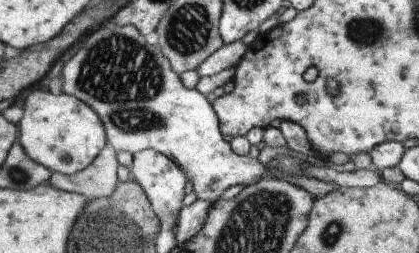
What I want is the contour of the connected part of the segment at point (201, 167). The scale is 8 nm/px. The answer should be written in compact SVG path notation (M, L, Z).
M108 22L100 25L96 30L86 33L79 44L72 49L71 56L68 58L68 61L64 62L62 69L60 69L60 79L62 79L61 93L70 94L76 97L76 99L80 99L80 101L86 103L86 105L98 115L104 129L106 145L110 146L115 152L124 151L133 154L134 152L150 148L165 155L180 168L186 181L190 182L190 185L192 185L192 191L196 195L198 201L208 201L208 203L213 204L220 199L222 192L232 185L246 187L246 185L252 185L252 183L256 183L260 181L260 179L264 179L264 177L275 177L272 174L274 169L267 170L266 165L260 163L256 158L251 158L249 155L236 155L236 153L230 149L229 143L222 138L216 114L211 104L206 100L206 97L199 91L196 91L196 88L187 89L184 87L178 75L170 69L168 61L166 61L166 58L160 53L159 48L154 44L149 45L146 43L144 37L140 35L138 30L132 27L132 25L116 26Z

